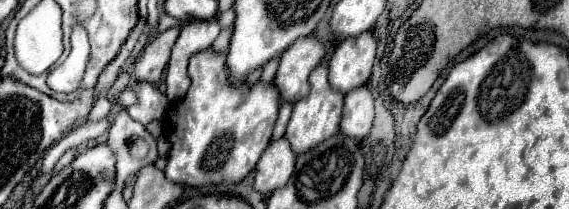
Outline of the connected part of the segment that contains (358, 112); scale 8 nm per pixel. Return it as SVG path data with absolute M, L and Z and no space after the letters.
M359 86L357 90L345 94L345 108L341 120L341 132L345 136L353 136L355 140L361 140L369 134L375 118L373 102L375 102L373 94L367 86Z

